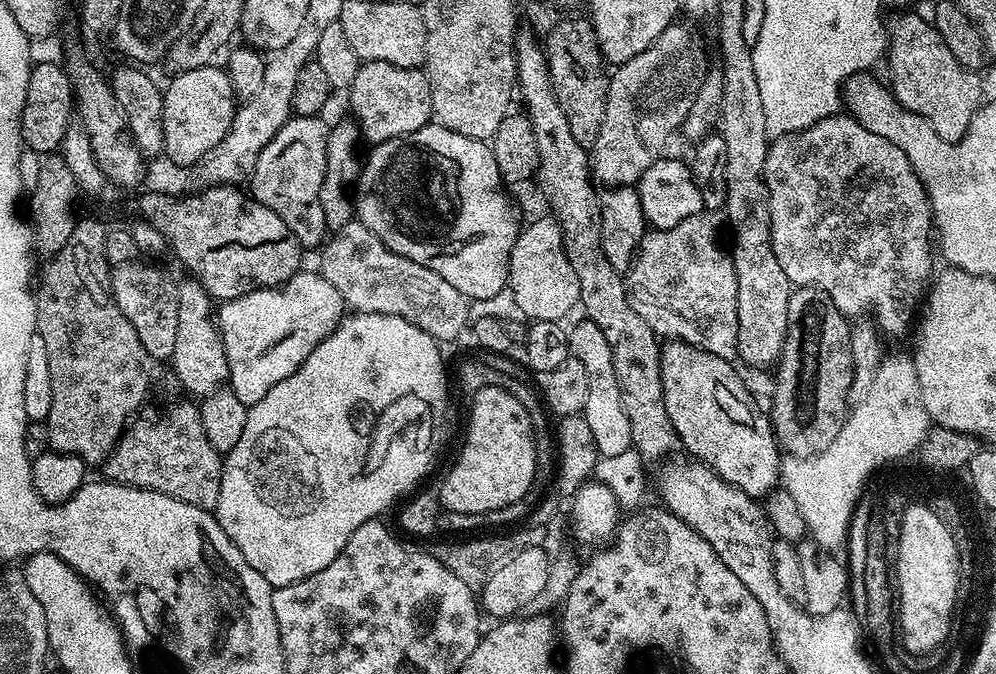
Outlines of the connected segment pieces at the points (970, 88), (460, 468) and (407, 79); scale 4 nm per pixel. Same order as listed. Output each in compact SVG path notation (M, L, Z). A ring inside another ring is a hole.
M908 12L890 24L890 39L886 53L886 65L892 75L892 95L906 110L926 118L934 126L934 134L951 144L968 133L974 114L980 109L980 80L971 68L963 68L950 54L950 46L942 42L931 19Z
M491 384L472 397L468 433L459 445L460 457L440 484L442 508L454 514L486 514L525 499L536 483L536 454L532 423L518 398Z
M365 61L355 75L354 82L348 89L350 95L351 115L356 120L361 137L370 144L378 145L390 138L405 136L421 129L432 120L433 99L427 73L420 68L404 68L392 66L388 62Z

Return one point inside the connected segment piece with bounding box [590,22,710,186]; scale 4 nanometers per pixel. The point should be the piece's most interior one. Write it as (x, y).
(648, 97)

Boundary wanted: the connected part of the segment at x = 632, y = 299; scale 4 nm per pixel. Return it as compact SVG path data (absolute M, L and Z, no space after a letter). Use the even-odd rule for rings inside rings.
M702 211L694 214L690 218L686 218L686 222L678 222L678 226L674 226L670 230L652 230L645 235L644 241L640 243L640 250L636 254L635 260L628 267L624 276L624 287L628 290L628 301L630 306L639 316L645 320L649 326L656 331L657 337L664 338L679 326L680 320L684 323L684 333L682 333L685 341L691 342L701 348L710 350L710 354L718 354L718 358L726 358L730 361L737 359L736 351L738 350L738 278L734 270L734 262L732 261L732 253L726 247L726 236L720 233L720 224L722 228L722 216L720 212Z

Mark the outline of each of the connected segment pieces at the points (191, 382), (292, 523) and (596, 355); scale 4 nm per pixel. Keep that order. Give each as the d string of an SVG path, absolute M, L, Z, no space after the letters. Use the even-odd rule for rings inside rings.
M187 282L176 289L178 334L174 338L174 354L170 367L176 371L179 382L196 398L212 395L228 380L228 363L224 343L214 327L214 304L201 284Z
M353 311L341 319L326 339L314 346L306 362L302 362L302 366L298 366L290 378L282 378L282 382L271 388L266 398L248 408L246 426L242 426L242 438L238 438L233 448L227 449L222 460L224 469L214 515L234 546L242 550L242 558L246 558L248 565L258 570L258 574L262 574L262 578L266 578L273 588L290 586L310 574L318 574L318 570L326 570L326 566L338 558L342 546L346 546L350 534L354 534L358 526L383 517L383 512L395 500L403 501L406 496L404 492L411 493L420 484L419 480L431 470L432 459L437 455L432 436L436 436L436 424L440 424L440 408L450 408L448 376L444 373L444 356L440 348L441 345L433 336L426 334L426 330L418 330L414 322L406 322L406 318L398 318L394 314Z
M580 318L576 325L568 328L568 350L571 356L582 362L586 368L586 379L590 381L590 394L586 397L582 415L594 434L594 446L600 451L601 457L606 458L627 452L633 447L630 418L626 418L626 410L622 406L622 394L614 374L614 358L610 354L610 342L606 342L606 334L598 330L594 321Z

